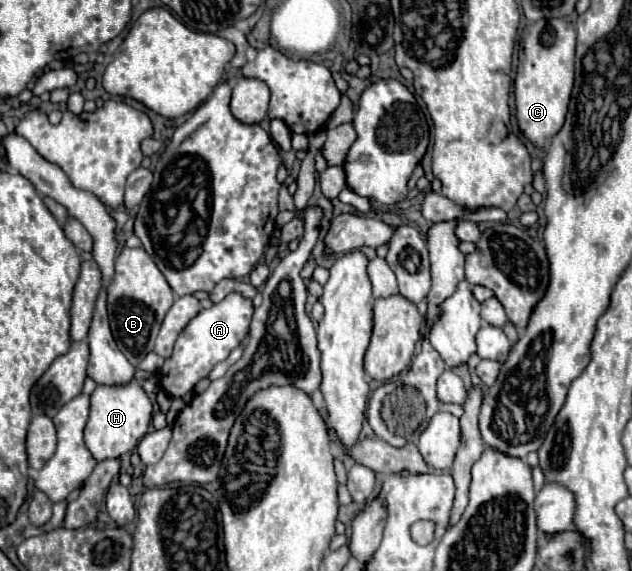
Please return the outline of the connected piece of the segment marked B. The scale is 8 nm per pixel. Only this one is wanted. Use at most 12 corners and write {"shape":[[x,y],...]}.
{"shape":[[123,248],[107,310],[133,366],[153,352],[173,290],[143,248]]}

